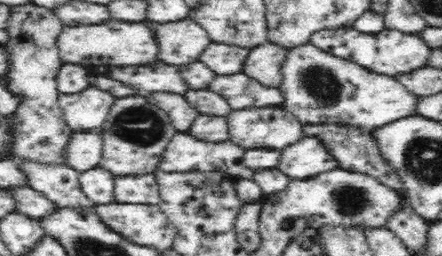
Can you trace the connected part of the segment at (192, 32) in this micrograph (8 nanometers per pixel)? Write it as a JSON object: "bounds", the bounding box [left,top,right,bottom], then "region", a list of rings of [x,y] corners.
{"bounds":[149,16,214,67],"region":[[[191,16],[173,23],[149,22],[149,26],[159,40],[157,59],[180,67],[199,60],[199,55],[214,42],[209,32]]]}

